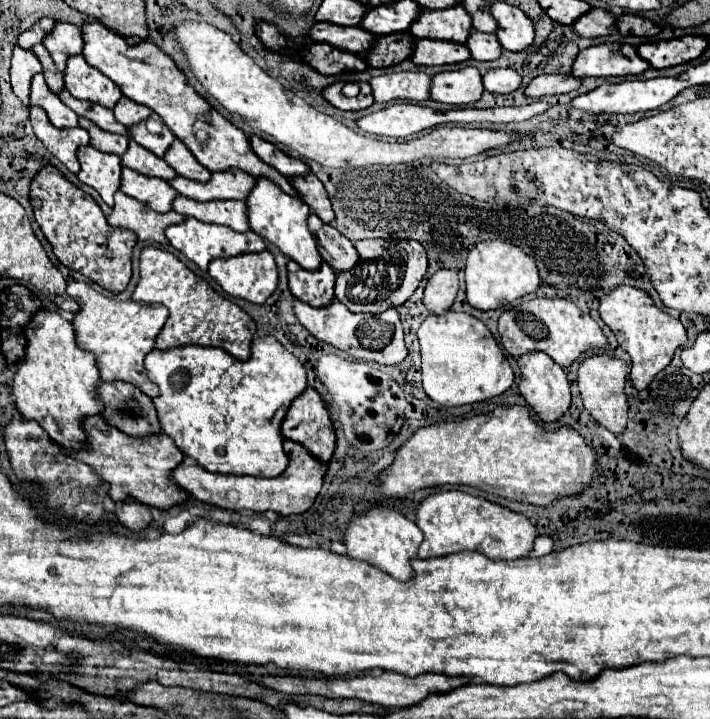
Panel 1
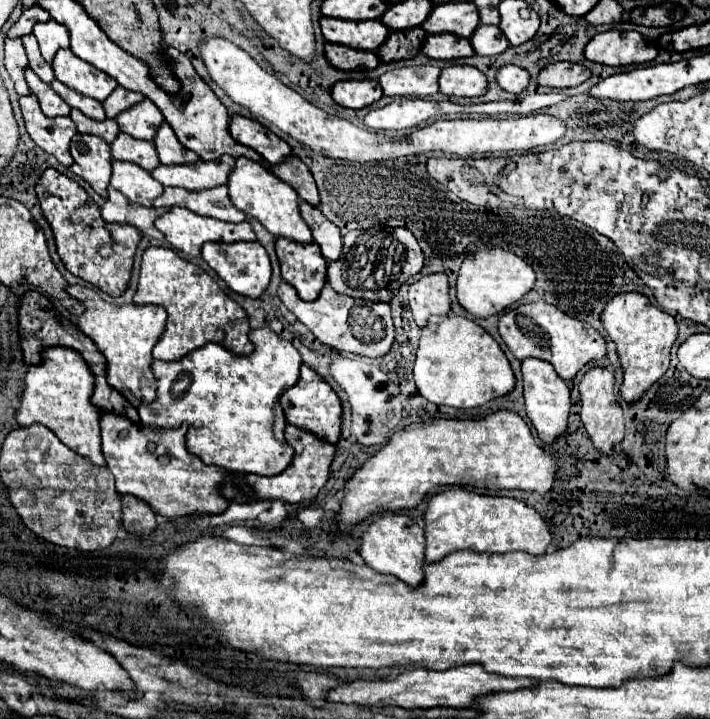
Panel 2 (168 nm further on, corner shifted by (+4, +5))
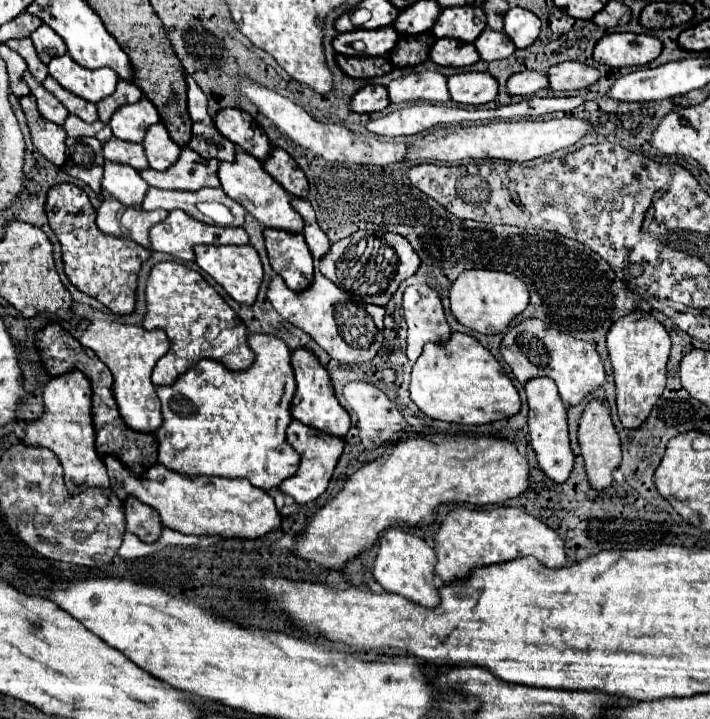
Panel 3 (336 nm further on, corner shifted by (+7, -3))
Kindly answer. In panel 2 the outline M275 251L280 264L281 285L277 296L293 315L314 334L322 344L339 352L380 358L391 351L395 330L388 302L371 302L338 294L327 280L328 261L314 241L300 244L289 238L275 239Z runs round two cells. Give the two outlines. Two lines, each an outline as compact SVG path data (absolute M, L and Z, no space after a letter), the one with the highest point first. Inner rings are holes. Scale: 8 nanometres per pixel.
M289 238L275 239L275 251L282 281L295 288L305 301L317 299L326 285L328 261L314 241L300 244Z
M285 281L278 286L277 296L322 344L327 344L341 353L350 352L369 358L380 358L391 351L396 333L388 302L371 302L365 298L338 294L328 283L321 289L318 298L312 301L299 298L295 288Z

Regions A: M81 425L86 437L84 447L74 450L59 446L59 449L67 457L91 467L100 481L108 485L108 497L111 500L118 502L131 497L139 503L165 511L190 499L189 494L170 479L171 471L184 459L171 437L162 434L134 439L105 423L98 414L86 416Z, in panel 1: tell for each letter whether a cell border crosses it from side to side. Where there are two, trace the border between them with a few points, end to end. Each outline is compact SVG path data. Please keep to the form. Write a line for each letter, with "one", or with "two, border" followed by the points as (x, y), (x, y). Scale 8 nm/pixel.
A: one

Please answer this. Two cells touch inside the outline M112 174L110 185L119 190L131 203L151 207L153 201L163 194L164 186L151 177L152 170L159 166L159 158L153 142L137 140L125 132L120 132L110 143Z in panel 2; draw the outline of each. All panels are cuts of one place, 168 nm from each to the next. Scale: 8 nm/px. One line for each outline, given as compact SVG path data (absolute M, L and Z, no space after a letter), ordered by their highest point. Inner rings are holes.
M120 132L110 143L110 149L112 159L133 162L149 173L159 166L159 158L152 141L137 140L125 132Z
M112 159L110 185L119 190L131 203L151 207L153 201L163 194L164 186L151 173L133 164Z

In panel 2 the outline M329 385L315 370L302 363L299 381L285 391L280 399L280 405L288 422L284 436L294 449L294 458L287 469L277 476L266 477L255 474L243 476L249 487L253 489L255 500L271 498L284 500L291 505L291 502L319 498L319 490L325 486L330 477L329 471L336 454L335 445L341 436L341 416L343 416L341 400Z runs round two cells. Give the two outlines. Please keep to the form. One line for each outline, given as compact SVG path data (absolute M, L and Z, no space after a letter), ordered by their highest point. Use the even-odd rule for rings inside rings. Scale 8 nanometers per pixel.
M302 363L299 381L284 392L280 399L280 405L288 424L304 428L305 431L311 432L322 440L337 444L339 436L341 436L343 408L339 396L329 385L315 370Z
M288 424L284 430L285 439L293 447L294 458L277 476L257 476L255 474L244 475L245 481L253 489L254 499L261 500L271 498L273 500L284 500L291 505L291 502L301 502L301 500L317 500L319 490L325 486L327 479L330 477L330 467L336 454L336 444L322 440L311 432L305 431L304 428Z

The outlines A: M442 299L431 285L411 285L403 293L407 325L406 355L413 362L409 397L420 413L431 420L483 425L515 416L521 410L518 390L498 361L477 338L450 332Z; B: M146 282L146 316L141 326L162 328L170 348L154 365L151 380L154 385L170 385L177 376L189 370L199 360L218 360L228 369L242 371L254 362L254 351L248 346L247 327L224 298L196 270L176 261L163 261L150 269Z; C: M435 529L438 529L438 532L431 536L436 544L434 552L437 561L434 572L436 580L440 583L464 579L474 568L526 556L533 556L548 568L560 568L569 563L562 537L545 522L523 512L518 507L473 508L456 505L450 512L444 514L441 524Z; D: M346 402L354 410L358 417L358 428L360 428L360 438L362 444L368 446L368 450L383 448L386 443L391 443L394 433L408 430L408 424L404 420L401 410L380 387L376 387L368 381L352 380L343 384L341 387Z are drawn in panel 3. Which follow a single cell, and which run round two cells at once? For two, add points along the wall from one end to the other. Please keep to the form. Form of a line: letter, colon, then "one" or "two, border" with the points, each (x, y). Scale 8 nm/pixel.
A: two, border (451, 333), (441, 340), (429, 341), (422, 348), (414, 363)
B: one
C: one
D: one

